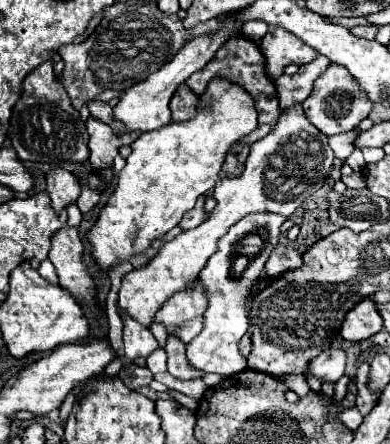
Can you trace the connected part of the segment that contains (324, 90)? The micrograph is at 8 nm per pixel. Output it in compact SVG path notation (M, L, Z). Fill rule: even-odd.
M335 63L329 65L329 69L319 77L319 81L315 81L313 93L303 101L303 109L307 109L307 117L311 117L315 127L319 127L319 131L327 135L355 129L371 113L371 107L373 105L367 93L361 89L355 77L343 65L335 65Z

